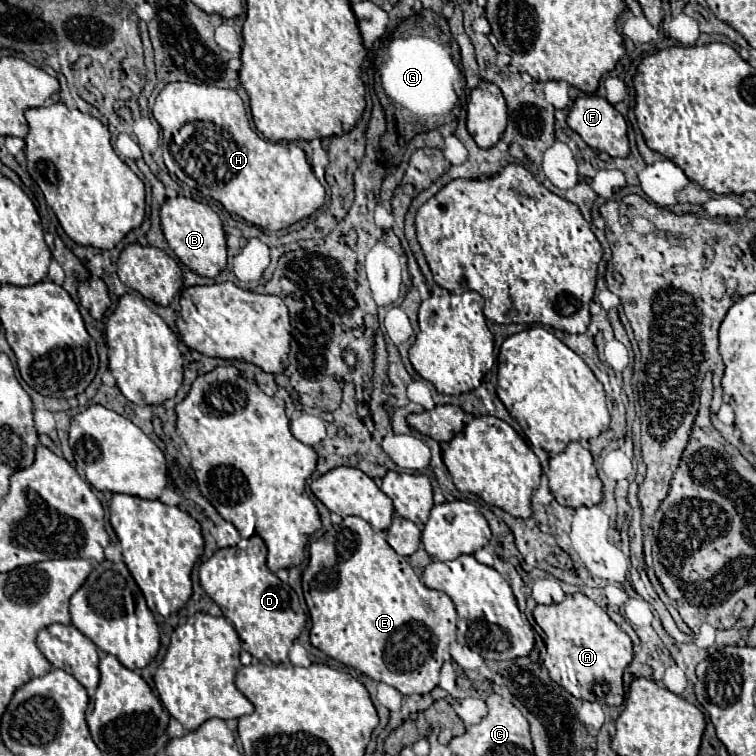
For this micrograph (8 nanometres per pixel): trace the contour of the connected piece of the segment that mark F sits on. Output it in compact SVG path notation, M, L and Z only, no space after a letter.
M582 95L574 99L574 105L566 121L568 121L568 127L576 131L594 151L604 151L610 157L628 157L630 147L628 147L628 137L626 137L626 121L604 97Z

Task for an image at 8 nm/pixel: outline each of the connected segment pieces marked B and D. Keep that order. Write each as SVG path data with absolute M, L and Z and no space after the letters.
M186 197L166 199L160 209L160 223L170 249L190 271L202 277L216 277L226 267L226 235L222 221L208 205Z
M252 535L250 539L242 539L236 547L218 549L210 559L206 559L200 565L200 585L218 603L218 607L222 609L222 615L234 625L234 629L242 639L244 651L248 651L256 659L268 657L272 663L288 663L288 651L292 643L298 639L298 635L302 633L306 615L294 611L294 609L302 609L298 603L298 595L290 585L282 583L274 573L268 571L266 556L266 545L258 535Z

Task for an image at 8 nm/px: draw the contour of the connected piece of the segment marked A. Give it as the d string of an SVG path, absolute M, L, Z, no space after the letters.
M572 593L566 595L562 603L556 605L536 605L534 621L542 627L546 633L544 643L547 653L544 665L550 673L550 677L568 693L572 693L576 699L582 701L598 701L602 705L622 705L624 701L624 687L622 687L622 673L626 665L632 661L632 641L630 637L604 613L602 607L598 607L592 599L588 599L584 593Z

